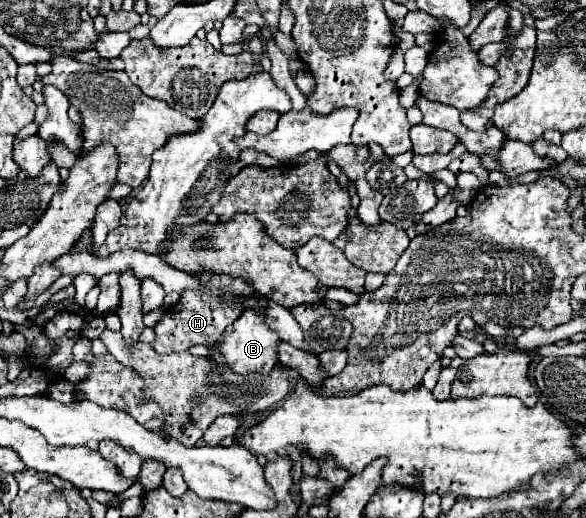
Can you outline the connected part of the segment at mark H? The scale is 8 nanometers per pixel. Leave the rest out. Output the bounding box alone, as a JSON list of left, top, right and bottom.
[150,272,256,354]

